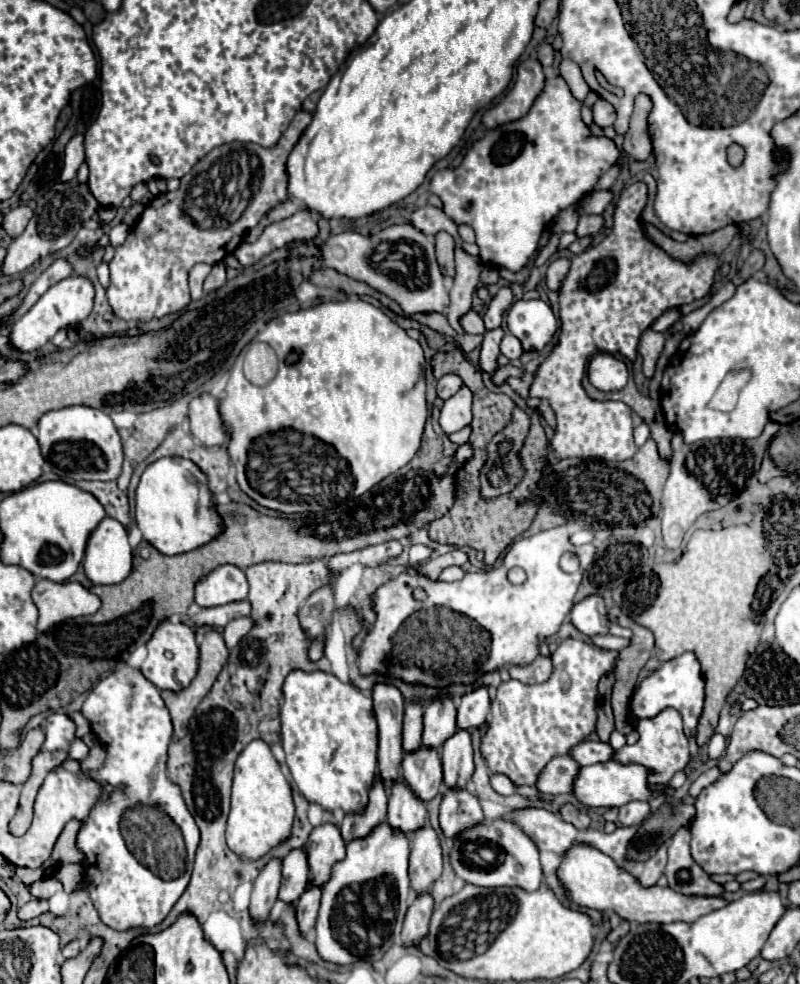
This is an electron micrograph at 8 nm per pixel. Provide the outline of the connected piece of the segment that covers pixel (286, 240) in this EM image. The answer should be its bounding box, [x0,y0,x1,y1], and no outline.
[234,208,318,266]

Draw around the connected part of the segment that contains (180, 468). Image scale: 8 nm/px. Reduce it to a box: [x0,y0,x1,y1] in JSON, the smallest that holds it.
[136,458,222,556]

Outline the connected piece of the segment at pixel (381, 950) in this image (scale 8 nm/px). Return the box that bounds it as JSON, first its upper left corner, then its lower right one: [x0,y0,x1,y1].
[316,822,410,964]

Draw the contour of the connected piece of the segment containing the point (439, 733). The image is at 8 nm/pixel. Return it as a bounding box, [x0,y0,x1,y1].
[422,698,458,748]

